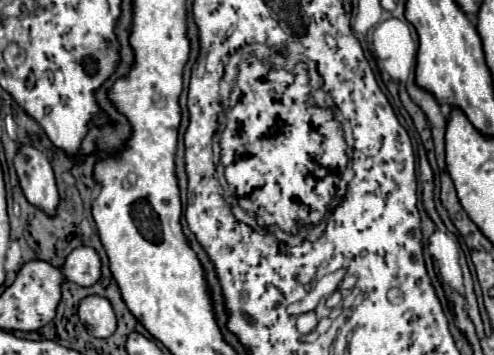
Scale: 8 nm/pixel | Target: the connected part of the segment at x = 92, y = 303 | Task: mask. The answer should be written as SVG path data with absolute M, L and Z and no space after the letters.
M86 296L78 304L80 322L94 338L108 338L116 330L116 316L112 304L102 296Z

